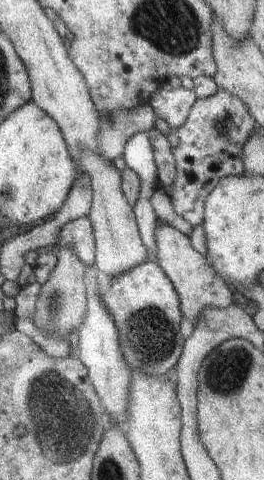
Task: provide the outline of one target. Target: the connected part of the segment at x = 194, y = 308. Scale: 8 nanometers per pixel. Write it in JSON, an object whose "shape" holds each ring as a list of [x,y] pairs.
{"shape":[[[159,219],[156,263],[172,283],[179,298],[182,316],[196,324],[207,308],[225,309],[233,305],[232,291],[215,275],[207,259],[195,251],[188,236]]]}

